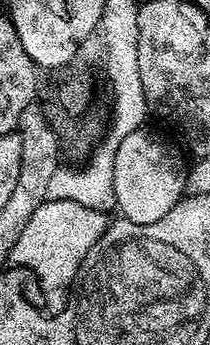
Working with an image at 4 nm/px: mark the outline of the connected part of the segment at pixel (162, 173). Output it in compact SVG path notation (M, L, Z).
M141 128L132 132L130 136L125 136L124 140L120 143L120 148L116 151L115 158L115 207L117 213L128 219L132 224L152 224L156 220L160 220L160 216L168 216L168 212L172 212L172 208L179 202L184 195L187 193L186 188L186 175L188 173L188 166L185 166L184 163L181 162L180 159L177 158L176 155L173 154L172 151L169 150L168 147L165 146L164 143L161 142L160 139L157 138L154 134L149 134L146 128Z

